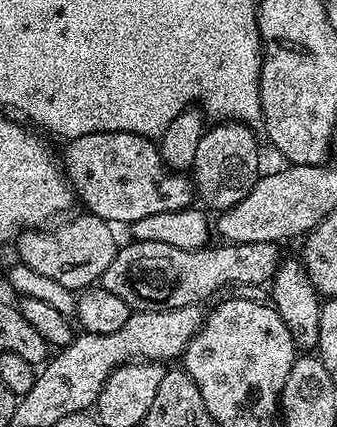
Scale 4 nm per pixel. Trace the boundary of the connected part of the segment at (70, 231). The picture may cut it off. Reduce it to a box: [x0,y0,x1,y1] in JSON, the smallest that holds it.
[16,213,120,292]

